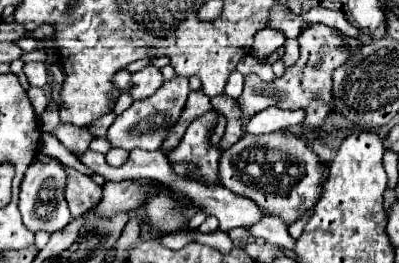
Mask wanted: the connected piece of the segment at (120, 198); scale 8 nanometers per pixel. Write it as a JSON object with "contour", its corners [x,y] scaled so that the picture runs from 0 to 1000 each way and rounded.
{"contour":[[[313,684],[313,692],[268,692],[258,707],[253,768],[228,791],[233,814],[253,829],[278,829],[293,806],[323,806],[343,791],[363,753],[363,700],[373,684]]]}

